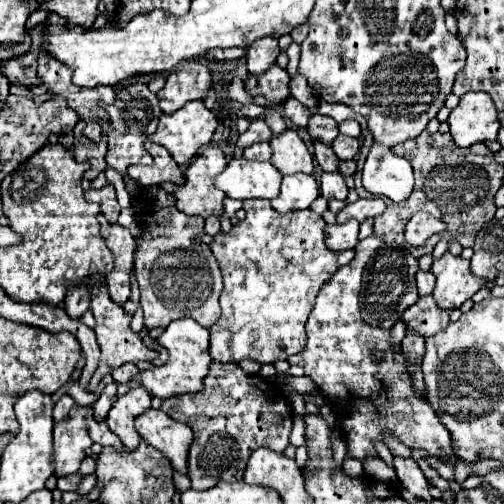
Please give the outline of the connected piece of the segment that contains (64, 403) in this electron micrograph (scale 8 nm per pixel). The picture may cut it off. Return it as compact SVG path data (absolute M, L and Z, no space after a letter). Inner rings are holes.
M62 395L62 399L54 405L54 421L64 421L70 413L70 409L76 405L76 401L70 395Z

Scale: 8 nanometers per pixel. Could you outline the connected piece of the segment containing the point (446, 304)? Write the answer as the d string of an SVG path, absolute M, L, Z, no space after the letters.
M450 251L436 259L430 271L436 275L436 287L432 295L442 309L460 307L486 285L486 279L480 279L470 271L470 261L456 257Z

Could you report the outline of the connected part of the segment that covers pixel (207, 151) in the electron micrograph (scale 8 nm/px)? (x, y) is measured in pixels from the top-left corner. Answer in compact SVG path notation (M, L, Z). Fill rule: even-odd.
M214 143L204 147L196 161L186 169L186 183L174 191L176 207L186 215L220 217L226 193L214 187L214 177L228 165L226 155Z

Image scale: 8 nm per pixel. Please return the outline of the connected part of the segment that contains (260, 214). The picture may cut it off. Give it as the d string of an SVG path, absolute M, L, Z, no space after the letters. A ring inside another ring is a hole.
M246 199L244 201L246 219L236 223L230 233L218 233L210 245L222 277L224 289L220 295L222 315L210 327L210 355L220 363L240 363L242 359L252 359L258 363L274 363L278 359L288 359L296 355L306 345L306 319L314 307L320 287L330 281L330 277L352 261L354 251L334 253L324 243L324 219L312 209L278 213L268 199Z

